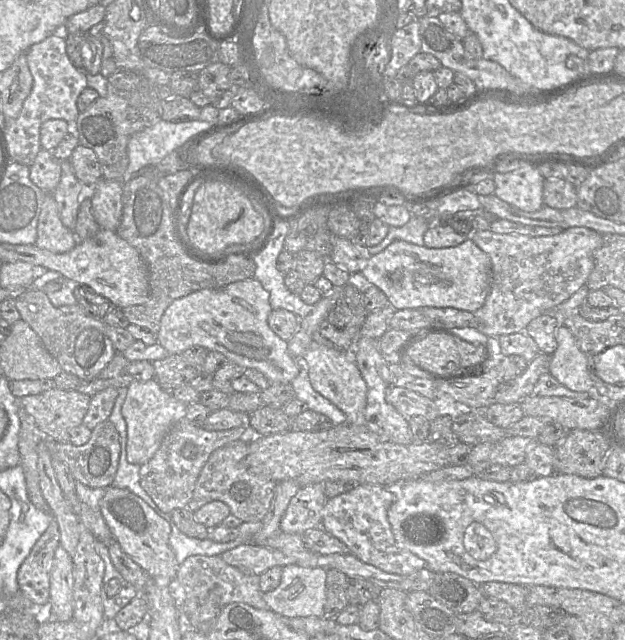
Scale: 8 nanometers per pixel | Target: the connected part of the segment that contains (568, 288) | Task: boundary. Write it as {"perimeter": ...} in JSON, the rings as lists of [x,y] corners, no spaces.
{"perimeter":[[[571,227],[553,236],[530,237],[492,233],[490,230],[473,231],[466,235],[491,261],[491,288],[485,303],[473,314],[478,321],[477,330],[487,337],[499,337],[524,332],[534,318],[569,299],[586,282],[594,268],[594,253],[603,244],[598,232],[585,227]]]}

